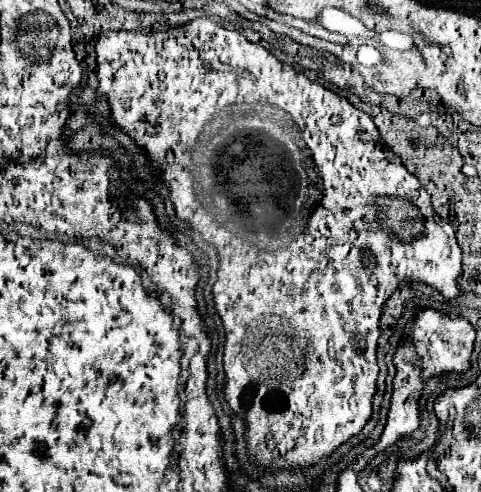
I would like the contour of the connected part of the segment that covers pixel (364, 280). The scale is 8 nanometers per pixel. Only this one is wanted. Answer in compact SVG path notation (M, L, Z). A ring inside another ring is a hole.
M206 16L192 20L182 28L170 28L170 30L164 30L164 32L150 32L150 34L138 34L138 32L126 32L126 30L118 30L118 32L106 30L106 32L102 32L98 36L98 42L96 42L96 62L98 62L98 68L96 68L96 74L98 74L96 98L100 98L100 96L108 98L112 126L116 130L128 134L138 148L146 150L146 154L152 160L154 178L158 182L162 182L166 190L170 190L170 198L172 198L172 204L174 204L174 210L176 210L176 218L180 222L184 222L184 224L190 224L190 230L198 232L210 246L216 246L216 250L220 254L218 280L212 286L212 298L214 298L214 310L222 320L222 328L224 328L224 336L226 336L224 338L224 372L226 372L224 398L226 398L230 410L234 412L234 416L242 418L244 424L246 424L246 450L248 450L250 456L254 452L260 452L262 448L266 448L270 454L274 454L278 450L278 466L256 466L258 476L274 476L278 472L306 474L318 462L330 460L338 452L338 448L342 444L348 444L354 436L358 436L372 418L372 402L374 402L374 396L376 396L376 378L378 378L378 372L380 372L378 370L378 360L376 360L378 338L382 334L380 316L382 316L382 308L384 308L386 300L398 290L398 286L402 282L424 284L424 286L440 292L446 300L452 300L452 298L456 298L460 294L458 278L462 276L462 252L460 252L460 248L456 244L454 228L434 212L432 202L430 202L430 194L422 188L418 178L404 168L402 160L394 152L388 150L388 146L382 142L382 136L380 136L376 124L372 122L372 118L368 114L356 110L344 96L338 96L336 92L326 90L324 86L308 80L304 74L296 72L290 64L280 62L266 48L248 42L240 32L226 30L226 28L218 26L216 22L212 22L210 18L206 18ZM243 102L253 105L250 108L245 108ZM242 114L256 114L256 118L272 118L280 126L288 128L296 142L302 144L303 141L308 144L308 148L312 150L312 158L316 162L316 168L320 168L320 182L324 184L322 204L320 206L330 208L330 204L334 204L334 212L338 212L338 214L324 214L326 222L316 222L314 218L318 218L318 216L312 214L306 230L302 230L300 236L296 236L296 240L292 240L288 246L282 246L280 238L272 240L272 232L266 232L266 230L262 230L258 234L250 232L250 234L238 236L236 230L224 228L218 220L214 220L214 216L210 214L208 204L200 202L198 192L194 188L193 181L190 180L190 172L186 170L186 164L190 160L190 148L194 146L194 142L198 138L198 141L206 142L214 132L218 132L220 128L224 128L226 124L230 124L234 118L238 118ZM204 126L212 127L211 130L209 129L209 133L208 130L207 133L204 131Z

